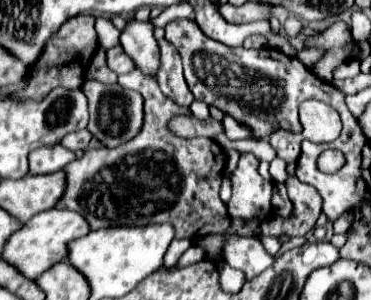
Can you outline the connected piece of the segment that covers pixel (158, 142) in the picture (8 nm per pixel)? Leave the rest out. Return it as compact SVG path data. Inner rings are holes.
M132 70L128 74L118 76L118 84L130 90L136 90L144 98L144 124L142 130L126 144L118 148L96 148L86 150L82 158L64 166L66 172L66 190L56 202L58 208L68 208L82 214L90 230L98 230L104 226L148 226L148 224L164 224L170 222L174 226L176 238L204 238L208 234L222 234L230 228L230 216L226 214L226 204L220 200L220 180L226 168L226 154L222 146L218 146L212 138L176 138L166 130L166 122L176 114L188 114L188 108L176 106L170 98L166 98L156 80L148 80L146 76ZM102 170L112 170L112 178L102 178Z

